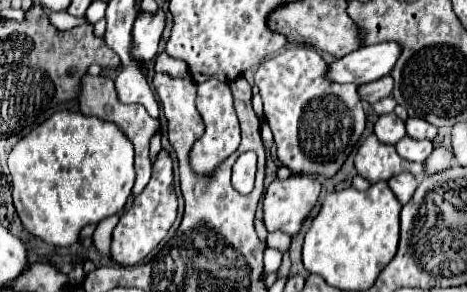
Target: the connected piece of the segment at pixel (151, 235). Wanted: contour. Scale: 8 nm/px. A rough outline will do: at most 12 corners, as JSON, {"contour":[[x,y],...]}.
{"contour":[[157,155],[151,181],[113,229],[111,257],[139,263],[177,217],[173,165]]}

